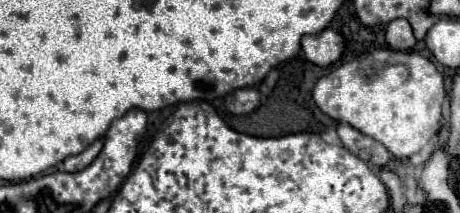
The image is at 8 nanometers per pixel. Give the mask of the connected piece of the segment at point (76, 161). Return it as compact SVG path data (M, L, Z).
M95 140L95 142L93 142L91 146L87 146L83 152L79 152L79 154L75 154L75 156L67 156L67 158L63 160L65 172L79 172L79 170L87 168L87 166L95 160L95 156L101 152L101 148L103 148L103 140Z

